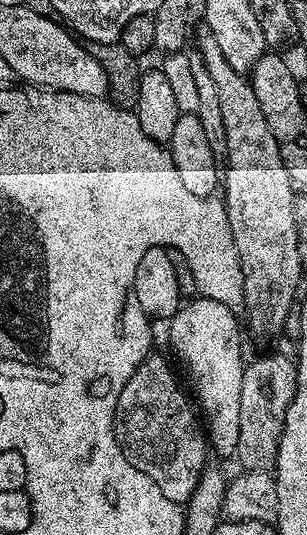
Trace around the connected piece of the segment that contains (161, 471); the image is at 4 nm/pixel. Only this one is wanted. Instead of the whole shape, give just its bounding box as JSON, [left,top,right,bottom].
[116,354,210,505]

